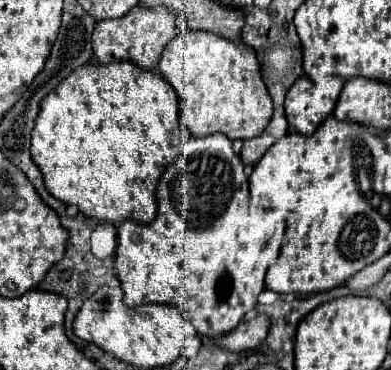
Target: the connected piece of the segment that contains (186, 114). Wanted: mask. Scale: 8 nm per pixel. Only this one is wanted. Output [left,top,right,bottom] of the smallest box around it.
[157,32,273,140]

